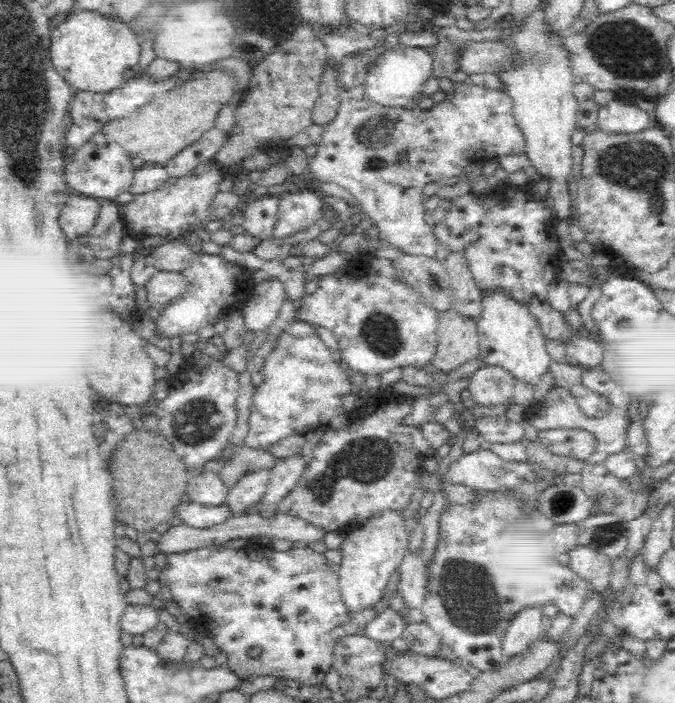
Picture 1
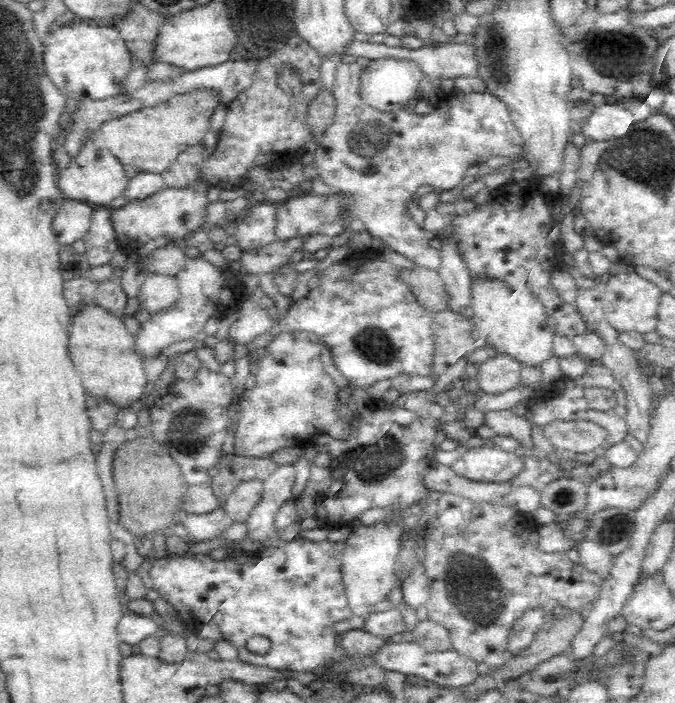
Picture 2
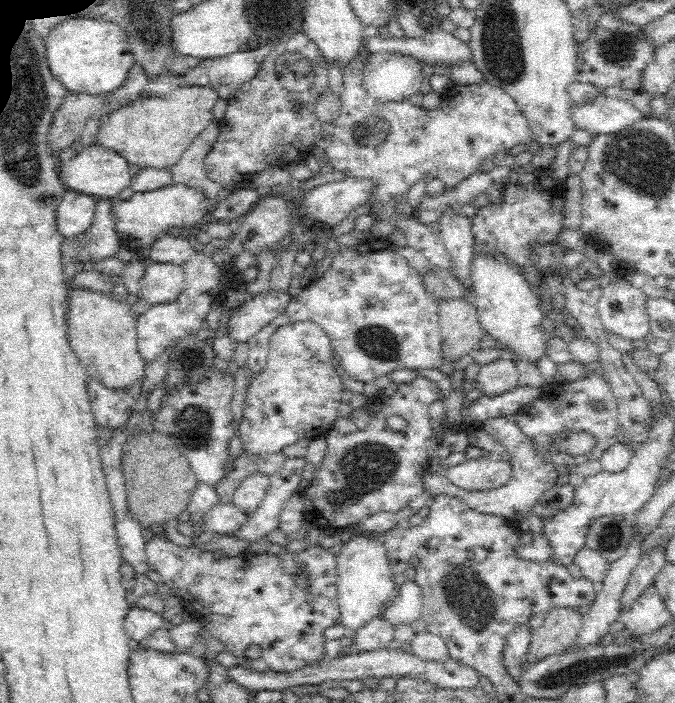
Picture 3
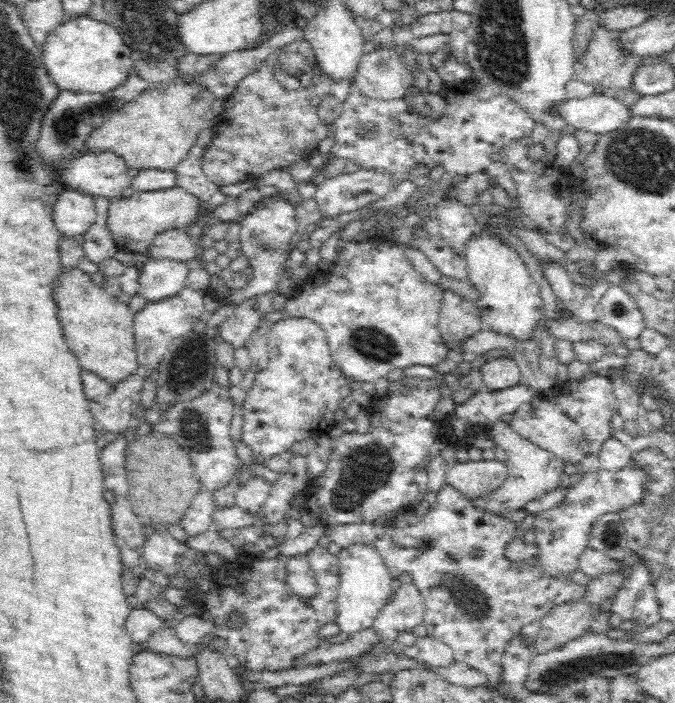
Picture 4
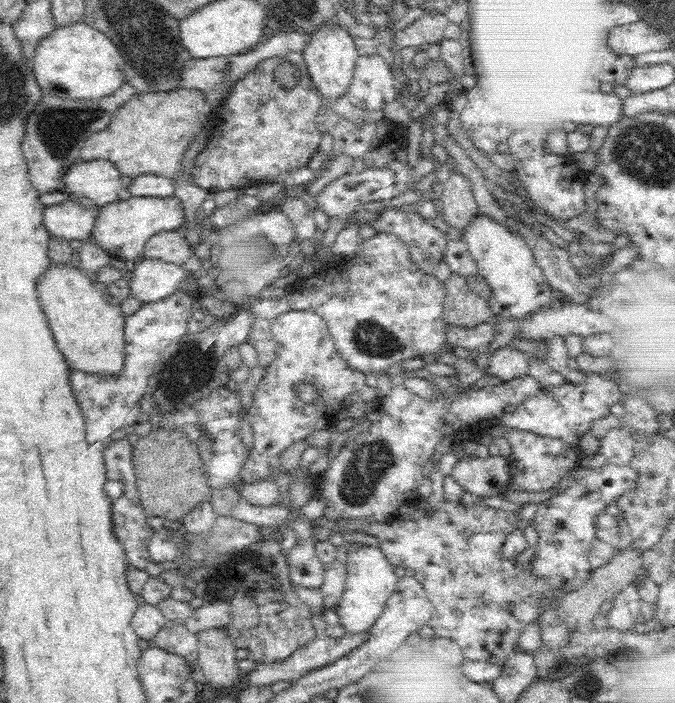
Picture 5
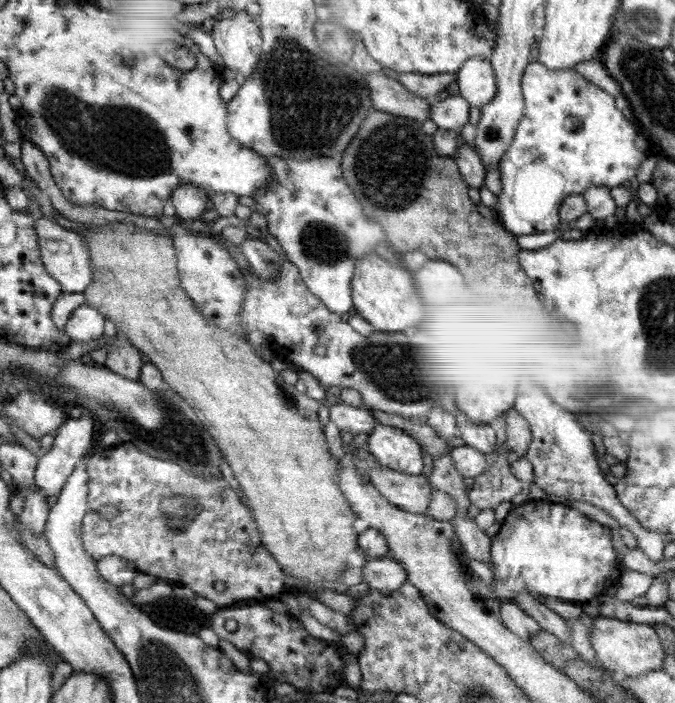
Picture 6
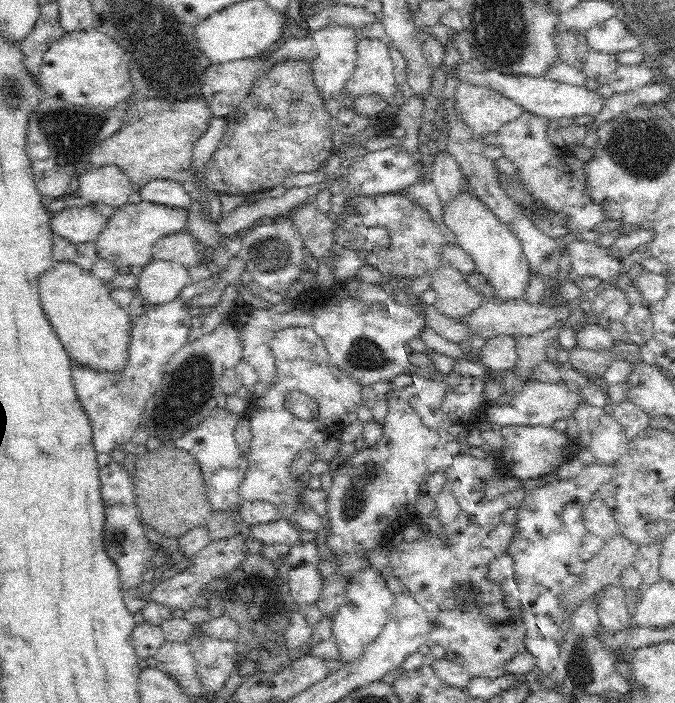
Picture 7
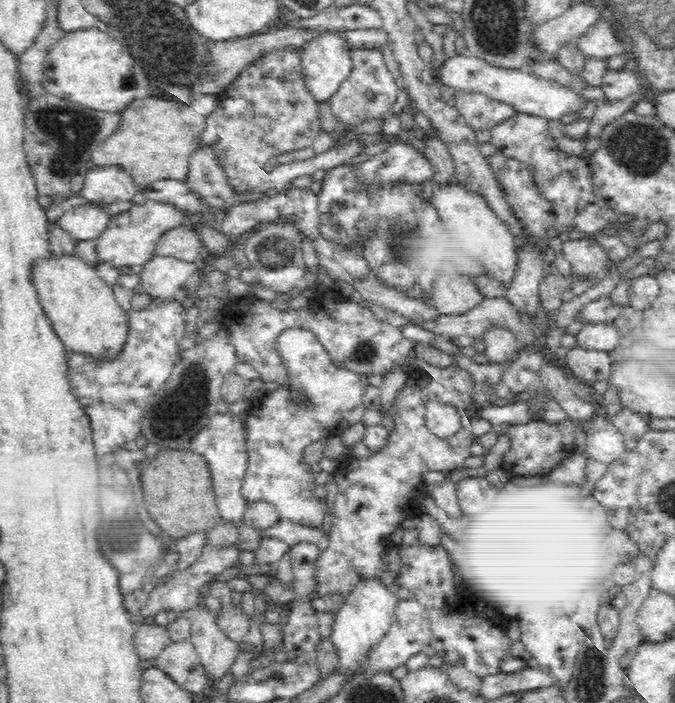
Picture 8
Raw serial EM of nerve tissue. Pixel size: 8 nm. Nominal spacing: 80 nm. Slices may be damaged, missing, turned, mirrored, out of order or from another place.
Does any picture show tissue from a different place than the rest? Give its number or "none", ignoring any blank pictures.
6

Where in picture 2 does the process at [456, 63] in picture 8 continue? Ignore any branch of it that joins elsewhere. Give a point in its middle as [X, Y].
[609, 122]

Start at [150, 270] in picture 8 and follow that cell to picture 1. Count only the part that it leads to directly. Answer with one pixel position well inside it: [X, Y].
[165, 287]

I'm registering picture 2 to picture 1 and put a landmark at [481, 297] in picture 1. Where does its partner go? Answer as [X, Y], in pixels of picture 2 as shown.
[476, 304]

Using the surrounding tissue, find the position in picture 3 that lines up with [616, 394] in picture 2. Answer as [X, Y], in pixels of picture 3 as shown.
[611, 401]

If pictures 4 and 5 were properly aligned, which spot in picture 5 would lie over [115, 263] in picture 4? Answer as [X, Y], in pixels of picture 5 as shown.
[109, 269]

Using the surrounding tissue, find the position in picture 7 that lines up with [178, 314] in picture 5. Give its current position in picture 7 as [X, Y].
[188, 319]

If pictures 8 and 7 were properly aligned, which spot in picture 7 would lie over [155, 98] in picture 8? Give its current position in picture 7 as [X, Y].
[151, 99]

